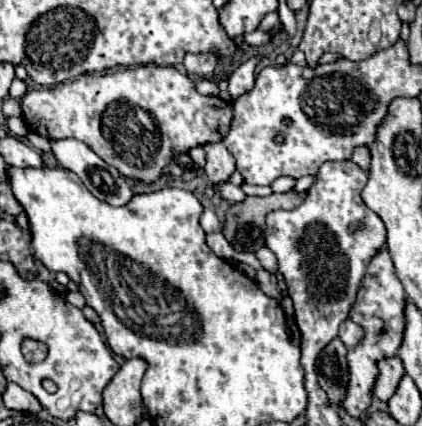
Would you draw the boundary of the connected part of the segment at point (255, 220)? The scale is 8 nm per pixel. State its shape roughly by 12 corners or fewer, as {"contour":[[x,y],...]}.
{"contour":[[304,194],[246,198],[226,210],[222,234],[236,252],[264,246],[264,218]]}

